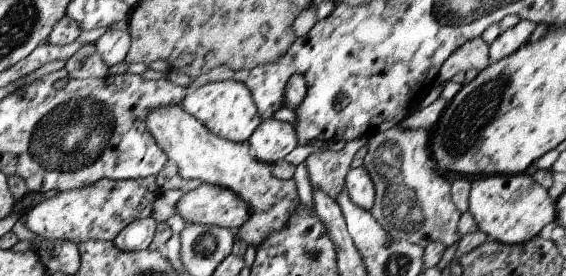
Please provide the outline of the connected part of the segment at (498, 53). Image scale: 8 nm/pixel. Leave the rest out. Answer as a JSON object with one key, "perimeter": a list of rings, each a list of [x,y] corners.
{"perimeter":[[[521,19],[514,27],[501,32],[496,40],[489,45],[489,65],[502,61],[505,57],[516,53],[522,45],[526,45],[528,37],[538,24],[534,21]]]}

